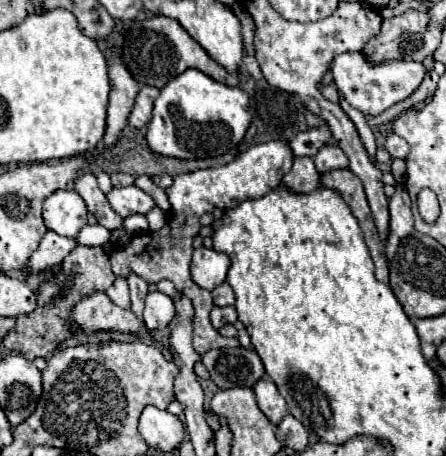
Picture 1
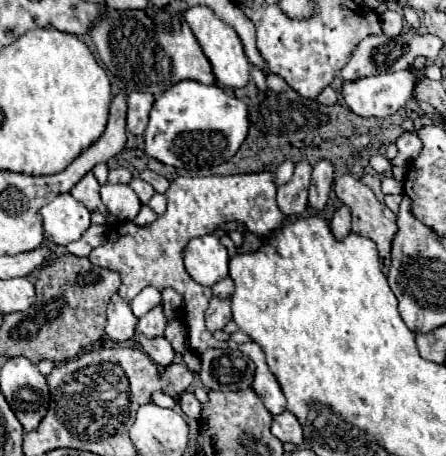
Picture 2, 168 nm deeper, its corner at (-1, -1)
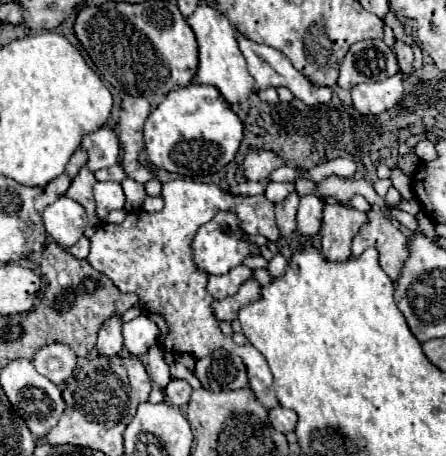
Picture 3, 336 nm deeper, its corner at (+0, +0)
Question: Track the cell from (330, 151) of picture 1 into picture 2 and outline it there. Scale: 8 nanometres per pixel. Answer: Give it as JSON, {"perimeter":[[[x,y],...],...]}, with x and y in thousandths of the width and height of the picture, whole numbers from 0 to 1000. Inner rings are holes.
{"perimeter":[[[724,349],[702,366],[702,384],[697,384],[697,406],[693,406],[693,458],[697,463],[720,467],[729,458],[742,397],[747,397],[747,362]]]}

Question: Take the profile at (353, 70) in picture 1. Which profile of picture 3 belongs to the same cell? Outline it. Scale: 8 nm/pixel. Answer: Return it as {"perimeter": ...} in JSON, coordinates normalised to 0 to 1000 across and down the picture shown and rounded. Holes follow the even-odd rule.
{"perimeter":[[[883,162],[857,180],[798,184],[789,193],[789,228],[807,250],[857,250],[888,232],[906,211],[897,162]]]}

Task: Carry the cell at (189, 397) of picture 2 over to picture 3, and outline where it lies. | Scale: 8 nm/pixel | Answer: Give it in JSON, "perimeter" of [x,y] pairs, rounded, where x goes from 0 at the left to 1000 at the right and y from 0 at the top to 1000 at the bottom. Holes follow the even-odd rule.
{"perimeter":[[[381,833],[381,842],[368,851],[372,877],[381,886],[422,886],[430,868],[430,851],[417,833]]]}

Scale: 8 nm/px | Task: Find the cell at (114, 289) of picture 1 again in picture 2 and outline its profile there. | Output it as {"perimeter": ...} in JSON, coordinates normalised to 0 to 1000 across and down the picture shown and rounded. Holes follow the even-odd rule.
{"perimeter":[[[253,647],[240,673],[240,713],[235,743],[253,752],[276,752],[298,743],[307,695],[298,691],[289,664],[280,664],[267,647]]]}

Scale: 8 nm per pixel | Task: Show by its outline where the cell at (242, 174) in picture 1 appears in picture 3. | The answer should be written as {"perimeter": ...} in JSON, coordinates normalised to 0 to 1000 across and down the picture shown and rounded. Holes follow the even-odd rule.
{"perimeter":[[[377,395],[368,412],[368,461],[332,469],[323,461],[283,469],[274,491],[229,491],[202,522],[197,575],[229,601],[238,601],[269,640],[309,645],[314,667],[359,719],[359,759],[377,772],[417,772],[435,785],[457,785],[471,772],[502,763],[516,776],[543,781],[556,807],[561,851],[596,899],[619,895],[623,877],[610,851],[610,816],[592,781],[565,759],[531,757],[516,737],[502,737],[489,719],[489,702],[475,693],[475,649],[462,640],[466,605],[448,601],[430,583],[430,522],[448,496],[471,487],[489,465],[529,465],[543,496],[583,496],[583,518],[619,531],[628,504],[614,474],[614,447],[596,430],[538,430],[502,417],[489,404],[435,399],[435,395]]]}

